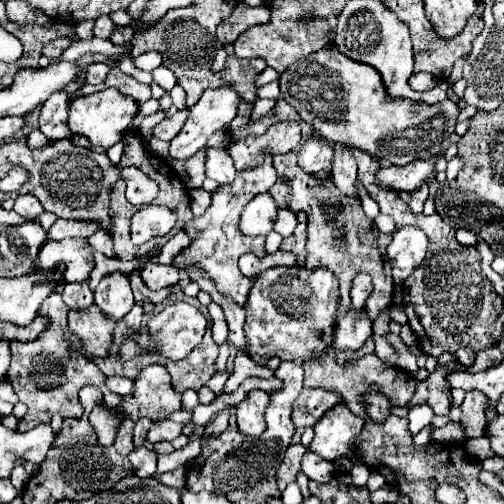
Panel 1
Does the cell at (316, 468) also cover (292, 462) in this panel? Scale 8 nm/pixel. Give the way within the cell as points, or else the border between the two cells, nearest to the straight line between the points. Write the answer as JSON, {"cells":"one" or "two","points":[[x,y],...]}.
{"cells":"two","points":[[300,470],[302,458],[305,456],[305,453],[308,450]]}

